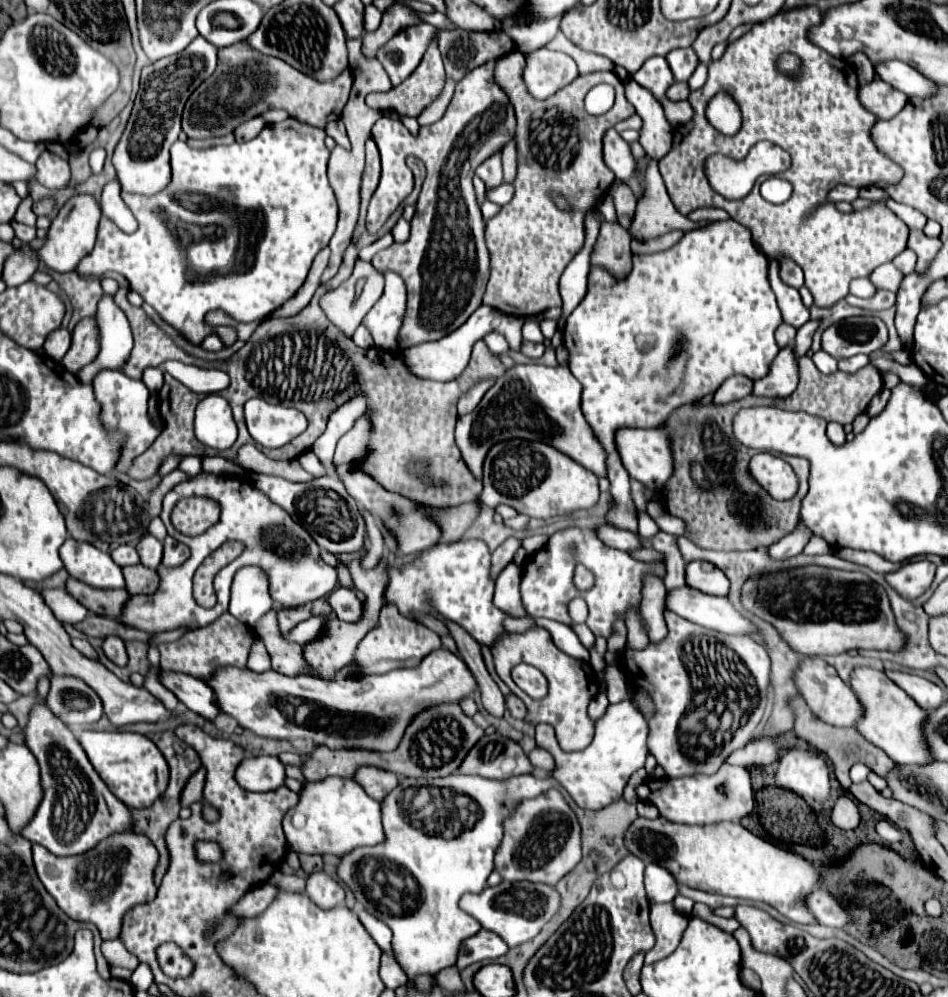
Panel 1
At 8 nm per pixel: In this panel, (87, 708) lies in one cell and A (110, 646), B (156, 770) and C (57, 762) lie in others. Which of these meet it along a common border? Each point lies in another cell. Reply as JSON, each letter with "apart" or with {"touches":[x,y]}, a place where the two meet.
{"A":"apart","B":{"touches":[82,726]},"C":{"touches":[58,716]}}

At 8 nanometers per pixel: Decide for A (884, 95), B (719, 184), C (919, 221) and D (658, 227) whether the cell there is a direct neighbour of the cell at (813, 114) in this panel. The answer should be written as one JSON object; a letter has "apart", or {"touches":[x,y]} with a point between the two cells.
{"A":{"touches":[865,106]},"B":{"touches":[742,160]},"C":{"touches":[898,216]},"D":{"touches":[667,191]}}

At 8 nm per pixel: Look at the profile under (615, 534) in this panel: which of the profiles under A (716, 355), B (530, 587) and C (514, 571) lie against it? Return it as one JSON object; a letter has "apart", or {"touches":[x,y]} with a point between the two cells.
{"A":{"touches":[623,528]},"B":{"touches":[608,544]},"C":"apart"}

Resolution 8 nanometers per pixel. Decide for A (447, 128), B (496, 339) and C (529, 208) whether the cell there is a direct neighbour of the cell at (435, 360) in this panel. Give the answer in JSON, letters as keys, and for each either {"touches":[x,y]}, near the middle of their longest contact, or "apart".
{"A":{"touches":[442,336]},"B":{"touches":[501,334]},"C":{"touches":[498,309]}}

